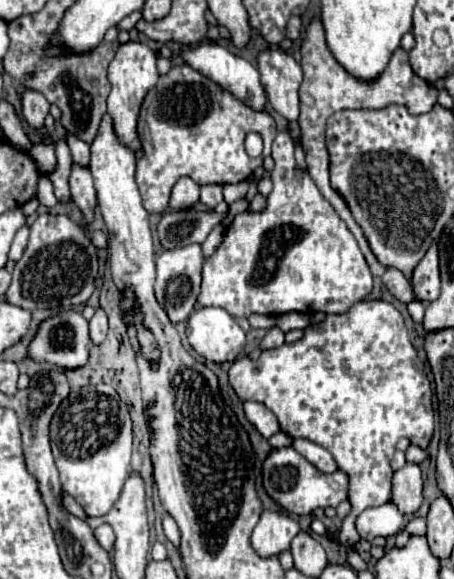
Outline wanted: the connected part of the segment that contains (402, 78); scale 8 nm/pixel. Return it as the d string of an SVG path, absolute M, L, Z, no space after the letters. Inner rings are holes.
M315 18L307 28L307 38L301 46L301 56L303 56L301 58L301 68L303 68L305 78L303 78L303 84L301 84L301 90L299 90L301 116L299 116L297 122L299 122L299 128L301 128L301 144L303 144L303 150L305 150L305 156L307 156L307 172L313 178L313 182L317 184L317 188L321 190L321 194L331 202L331 206L337 210L337 214L347 222L349 230L355 234L355 238L357 238L357 242L359 242L359 246L361 246L361 250L367 258L367 264L371 268L371 274L373 276L383 276L387 266L383 266L375 258L361 226L353 220L347 202L329 184L329 154L327 154L327 148L325 148L325 122L329 118L329 112L339 112L339 110L345 110L345 108L371 108L371 110L375 110L375 108L385 108L389 104L401 104L401 106L407 106L411 114L423 114L423 112L429 112L433 108L433 104L437 102L437 88L431 82L425 82L423 78L419 78L413 72L413 68L409 66L409 54L403 48L399 48L393 54L389 66L385 68L385 72L377 80L359 82L329 52L327 42L325 42L325 30L323 30L323 24L321 24L319 18Z

